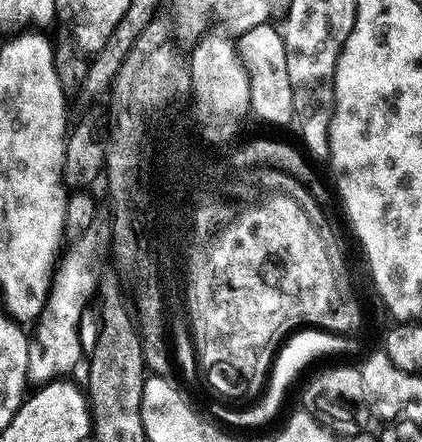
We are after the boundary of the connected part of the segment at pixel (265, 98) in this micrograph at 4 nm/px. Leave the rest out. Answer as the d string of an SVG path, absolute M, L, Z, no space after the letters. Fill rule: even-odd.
M266 22L247 30L236 41L235 49L249 79L249 103L252 111L262 112L269 124L293 124L293 91L291 78L287 78L285 37Z

